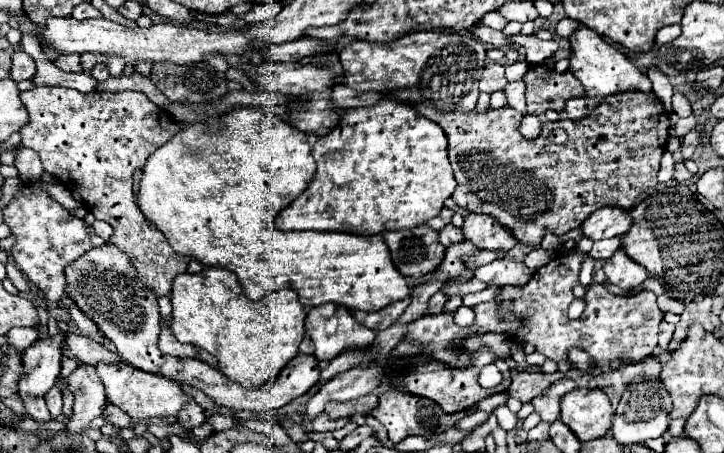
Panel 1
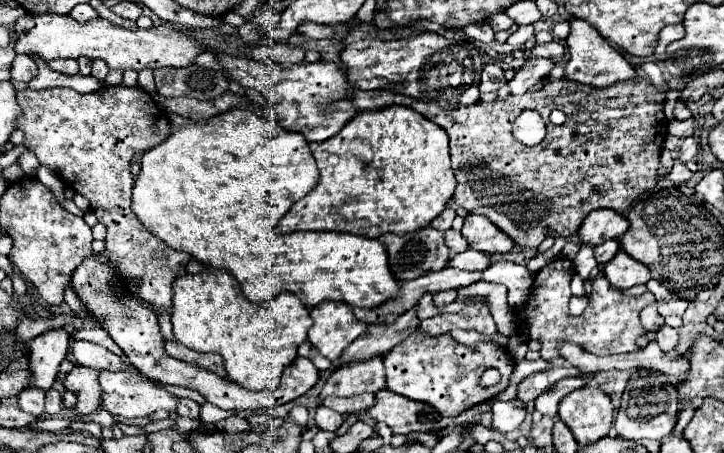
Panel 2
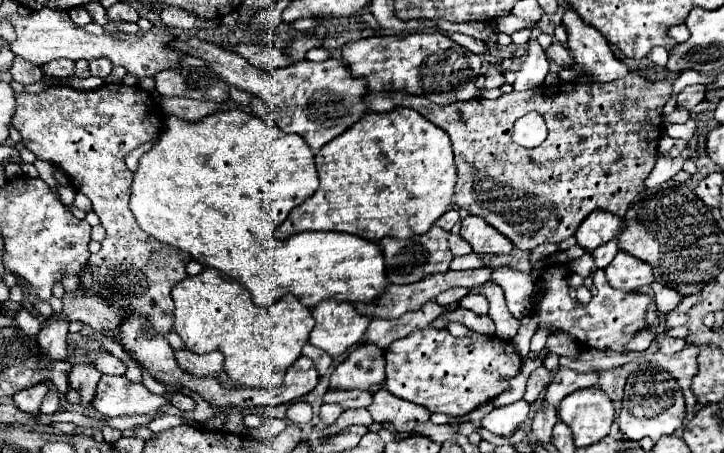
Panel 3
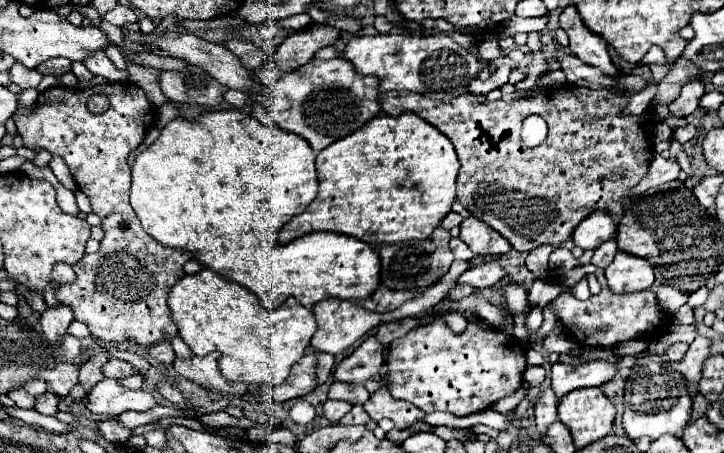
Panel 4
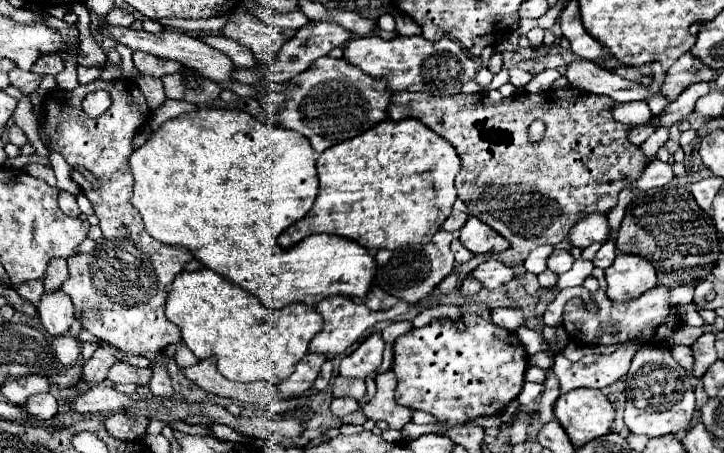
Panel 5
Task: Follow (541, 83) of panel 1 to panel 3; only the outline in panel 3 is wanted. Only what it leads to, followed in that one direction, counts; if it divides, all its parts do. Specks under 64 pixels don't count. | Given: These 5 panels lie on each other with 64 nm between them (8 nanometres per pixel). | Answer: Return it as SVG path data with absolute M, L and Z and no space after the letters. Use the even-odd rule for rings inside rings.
M628 72L626 76L610 83L561 82L555 86L540 86L523 92L512 91L501 95L498 100L472 98L466 102L440 106L414 94L370 92L366 104L372 112L392 112L400 106L414 108L432 124L440 126L452 140L458 168L458 182L452 202L464 208L468 214L484 218L516 248L532 250L544 242L564 242L594 210L608 210L624 218L624 212L644 190L644 180L654 168L658 156L656 146L662 132L662 106L670 100L670 94L672 80L650 82L636 72ZM532 110L544 116L548 124L548 138L538 148L522 148L512 142L512 128L520 116ZM560 114L564 120L556 120Z

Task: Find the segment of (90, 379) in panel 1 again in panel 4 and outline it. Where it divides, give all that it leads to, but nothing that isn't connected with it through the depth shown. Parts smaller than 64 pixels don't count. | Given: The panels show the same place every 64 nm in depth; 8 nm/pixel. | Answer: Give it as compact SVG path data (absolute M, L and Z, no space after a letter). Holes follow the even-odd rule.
M98 352L98 354L94 354L94 356L80 368L78 380L80 380L80 384L82 384L86 390L92 390L92 388L104 378L102 366L104 366L108 360L110 360L110 354L108 354L108 352Z

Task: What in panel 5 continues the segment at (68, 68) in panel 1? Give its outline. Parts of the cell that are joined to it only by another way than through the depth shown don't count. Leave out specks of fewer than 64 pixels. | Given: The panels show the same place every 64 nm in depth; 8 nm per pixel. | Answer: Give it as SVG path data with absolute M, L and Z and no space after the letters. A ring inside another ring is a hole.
M46 54L46 58L38 58L38 62L34 62L34 66L32 66L32 72L40 74L40 76L46 76L46 74L56 76L62 70L64 70L64 62L58 54Z

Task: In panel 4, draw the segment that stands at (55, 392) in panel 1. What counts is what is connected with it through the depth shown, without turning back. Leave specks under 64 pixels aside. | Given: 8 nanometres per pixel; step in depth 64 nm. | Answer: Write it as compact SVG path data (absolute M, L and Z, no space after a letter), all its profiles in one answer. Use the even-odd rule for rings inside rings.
M46 392L38 398L38 402L34 404L34 410L38 410L40 414L46 414L46 416L54 416L58 412L58 398L56 394L52 392Z

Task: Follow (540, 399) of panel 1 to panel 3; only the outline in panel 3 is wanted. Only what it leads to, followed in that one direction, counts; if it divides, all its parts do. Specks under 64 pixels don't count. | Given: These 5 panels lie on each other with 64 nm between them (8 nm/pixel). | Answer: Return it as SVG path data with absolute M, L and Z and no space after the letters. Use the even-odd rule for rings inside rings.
M562 366L554 368L552 372L556 372L556 374L554 374L550 386L548 386L548 392L546 392L544 400L540 402L542 408L546 408L546 406L554 406L556 408L560 404L560 400L564 396L568 396L570 392L582 390L582 388L588 388L588 386L596 386L598 376L600 376L598 370L574 372L570 368L562 368Z

